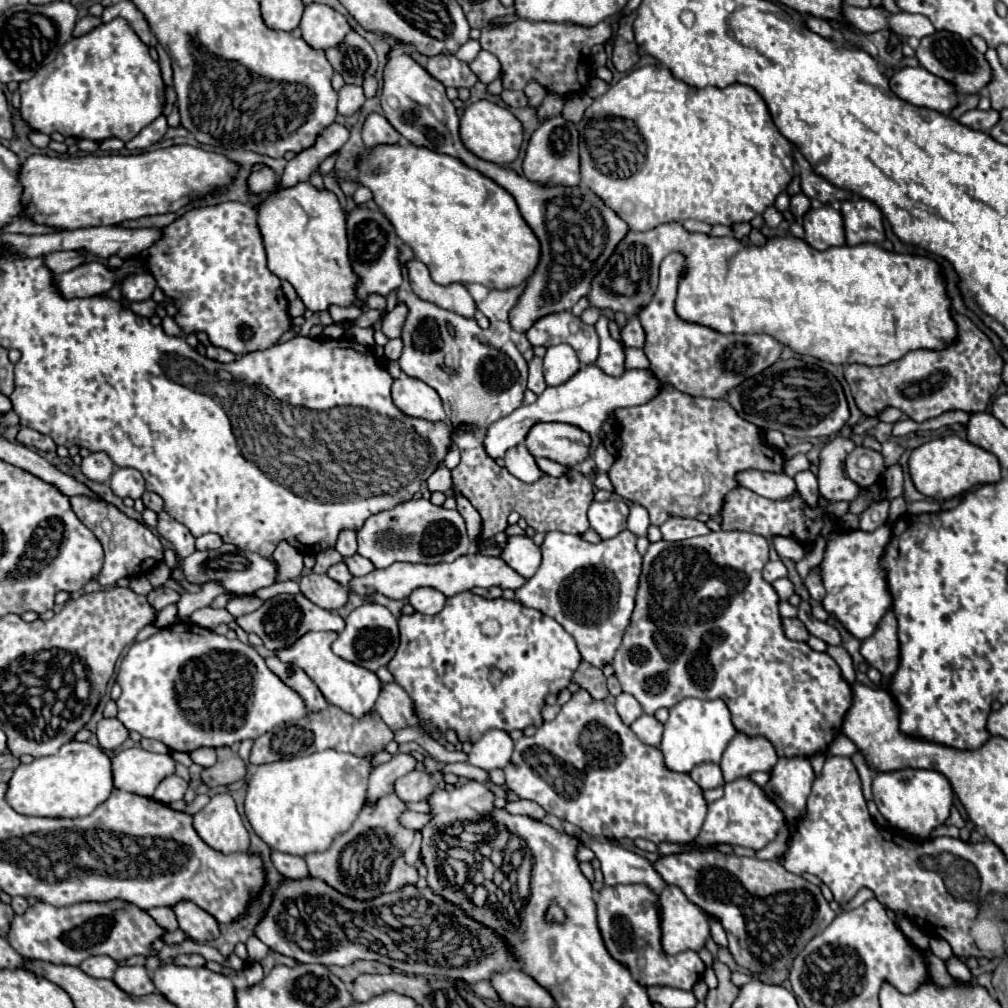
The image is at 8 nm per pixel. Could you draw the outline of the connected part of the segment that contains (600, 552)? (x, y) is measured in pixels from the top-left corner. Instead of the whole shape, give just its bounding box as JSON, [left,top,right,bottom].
[514,529,642,669]

